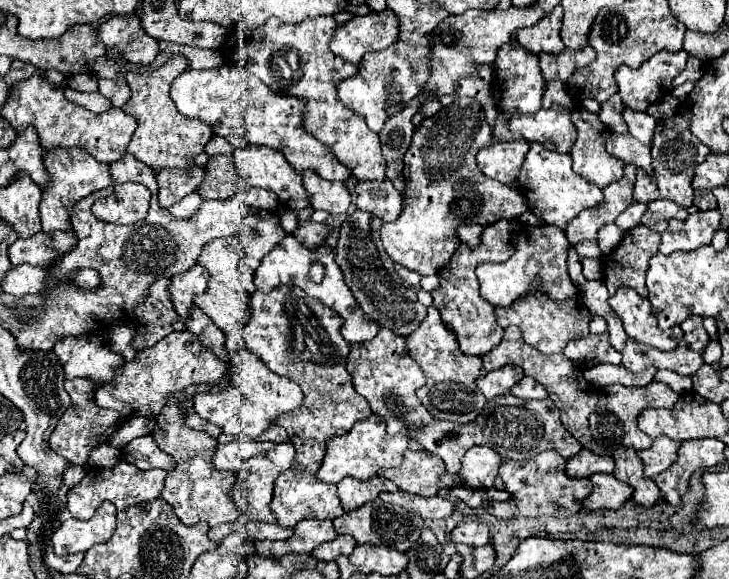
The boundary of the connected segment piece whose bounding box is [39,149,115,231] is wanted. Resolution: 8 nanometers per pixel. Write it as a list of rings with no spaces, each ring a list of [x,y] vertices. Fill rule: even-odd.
[[[51,149],[45,153],[45,157],[47,157],[45,167],[51,175],[51,181],[49,181],[47,189],[43,191],[43,201],[39,205],[41,231],[55,231],[55,229],[71,231],[69,213],[71,213],[73,205],[79,203],[83,197],[89,197],[95,191],[101,191],[105,187],[115,185],[115,181],[109,173],[109,165],[99,163],[97,159],[93,159],[83,149],[71,149],[71,155],[67,149]]]

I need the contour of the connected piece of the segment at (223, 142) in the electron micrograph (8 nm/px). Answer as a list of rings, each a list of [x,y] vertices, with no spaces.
[[[217,135],[207,143],[205,151],[207,151],[209,155],[219,155],[219,153],[223,153],[223,155],[233,155],[233,147],[229,145],[229,141],[227,141],[225,137],[217,137]]]

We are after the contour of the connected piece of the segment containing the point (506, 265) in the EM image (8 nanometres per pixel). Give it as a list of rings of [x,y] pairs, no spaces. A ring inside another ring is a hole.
[[[551,225],[541,227],[525,227],[517,251],[503,263],[481,263],[477,267],[477,277],[481,283],[481,295],[495,307],[507,307],[511,305],[519,295],[523,295],[533,281],[535,275],[541,275],[545,283],[545,291],[549,297],[557,301],[565,301],[569,297],[577,295],[577,287],[571,283],[569,271],[567,271],[567,253],[571,249],[571,243],[567,241],[563,229],[555,229]]]

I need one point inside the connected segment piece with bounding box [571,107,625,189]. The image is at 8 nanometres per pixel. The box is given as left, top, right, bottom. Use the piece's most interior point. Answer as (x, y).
(590, 160)

